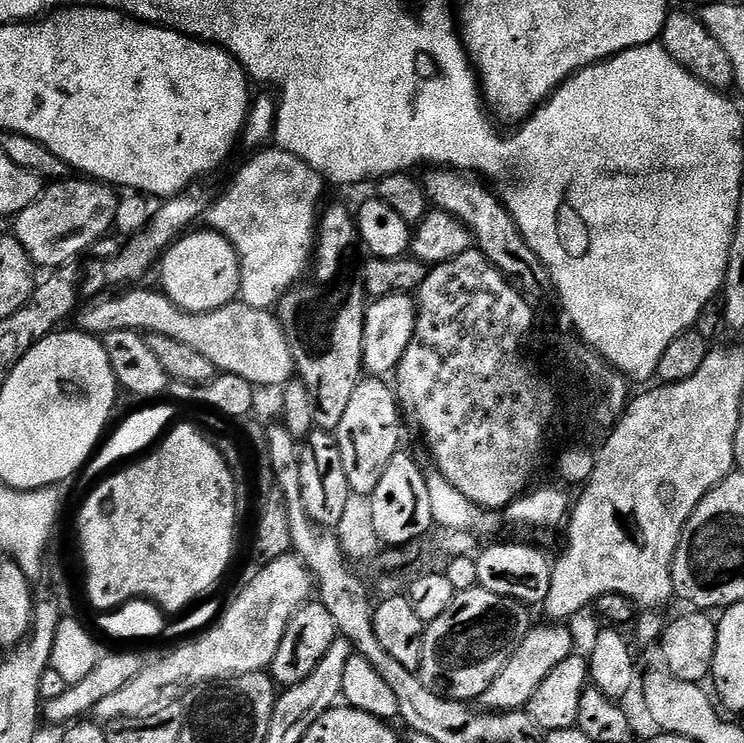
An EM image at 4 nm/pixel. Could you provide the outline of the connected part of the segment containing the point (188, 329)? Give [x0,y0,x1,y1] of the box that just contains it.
[77,288,297,389]

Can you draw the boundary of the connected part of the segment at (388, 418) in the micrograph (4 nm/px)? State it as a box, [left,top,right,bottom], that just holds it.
[334,378,406,497]

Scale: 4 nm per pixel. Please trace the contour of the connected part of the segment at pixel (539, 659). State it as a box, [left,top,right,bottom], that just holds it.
[482,626,574,712]

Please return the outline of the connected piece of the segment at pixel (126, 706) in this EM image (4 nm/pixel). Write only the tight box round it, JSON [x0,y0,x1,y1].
[95,554,314,722]

